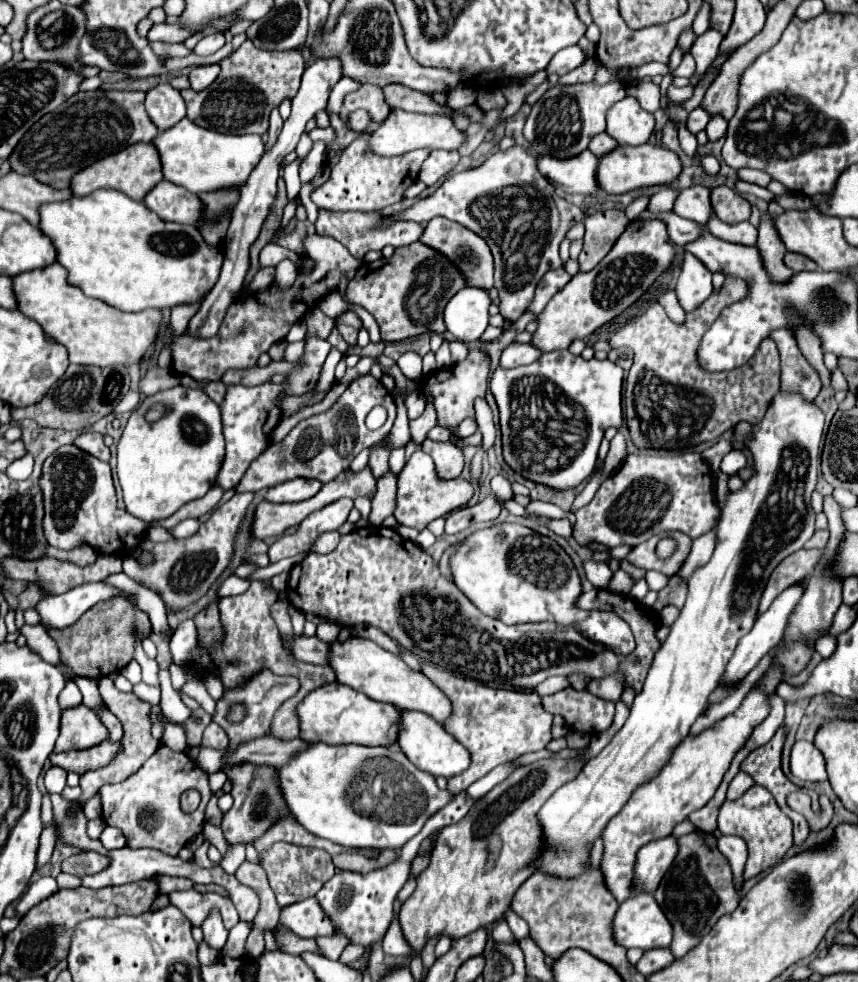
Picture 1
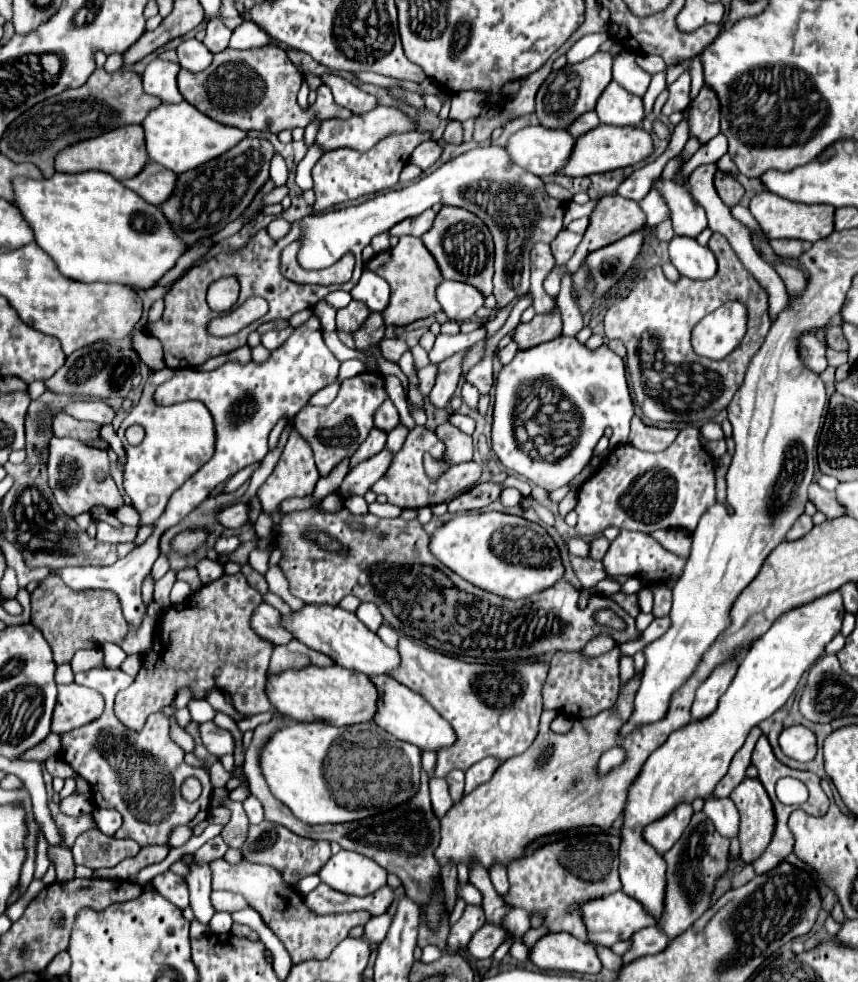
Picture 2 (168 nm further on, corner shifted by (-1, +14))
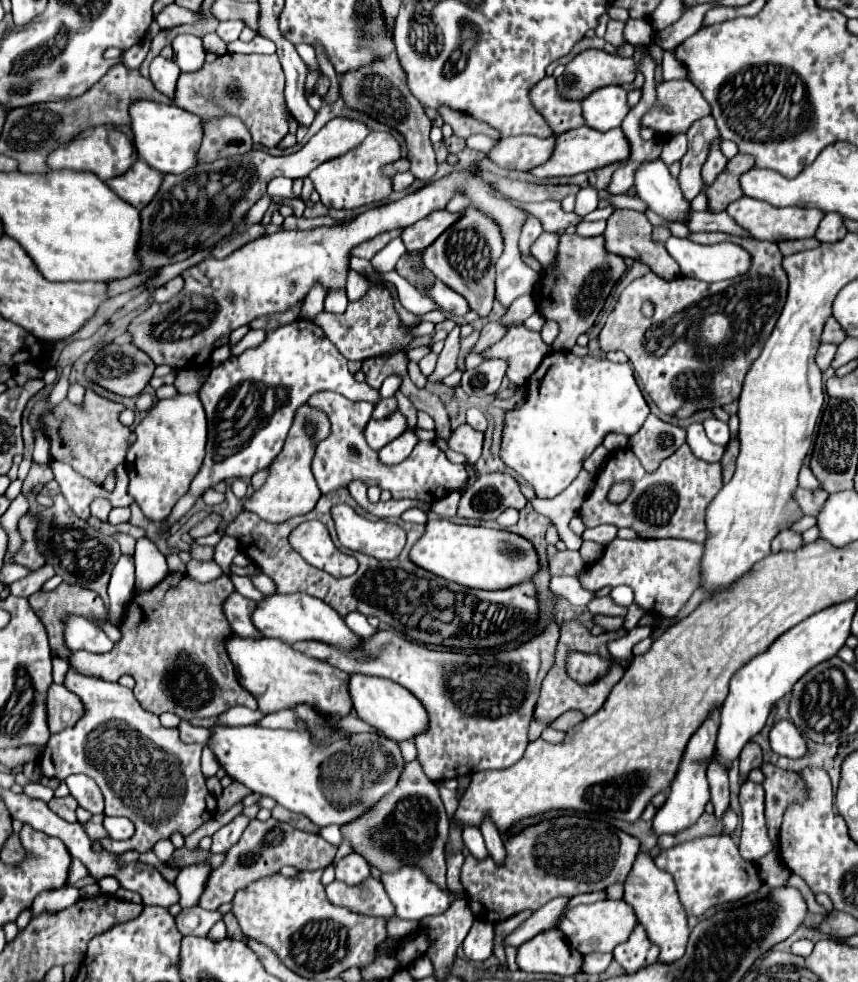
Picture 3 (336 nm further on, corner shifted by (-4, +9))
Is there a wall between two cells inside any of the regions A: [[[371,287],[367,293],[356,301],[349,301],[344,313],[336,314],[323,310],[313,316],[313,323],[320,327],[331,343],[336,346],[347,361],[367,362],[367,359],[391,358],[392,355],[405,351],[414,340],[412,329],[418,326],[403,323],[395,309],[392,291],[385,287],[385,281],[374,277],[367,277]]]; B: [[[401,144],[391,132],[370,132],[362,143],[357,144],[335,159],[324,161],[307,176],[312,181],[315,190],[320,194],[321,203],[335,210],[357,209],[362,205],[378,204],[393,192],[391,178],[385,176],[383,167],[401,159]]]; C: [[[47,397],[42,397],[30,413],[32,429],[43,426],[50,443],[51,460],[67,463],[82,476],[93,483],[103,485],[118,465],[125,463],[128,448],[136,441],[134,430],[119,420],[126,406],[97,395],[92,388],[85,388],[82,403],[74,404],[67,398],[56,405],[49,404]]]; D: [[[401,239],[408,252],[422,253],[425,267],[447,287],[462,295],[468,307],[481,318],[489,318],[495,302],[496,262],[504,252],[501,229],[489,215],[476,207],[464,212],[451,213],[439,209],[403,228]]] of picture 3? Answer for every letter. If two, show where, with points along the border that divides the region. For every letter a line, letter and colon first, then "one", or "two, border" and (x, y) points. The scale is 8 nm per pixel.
A: one
B: one
C: one
D: two, border (463, 212), (457, 221), (421, 252)

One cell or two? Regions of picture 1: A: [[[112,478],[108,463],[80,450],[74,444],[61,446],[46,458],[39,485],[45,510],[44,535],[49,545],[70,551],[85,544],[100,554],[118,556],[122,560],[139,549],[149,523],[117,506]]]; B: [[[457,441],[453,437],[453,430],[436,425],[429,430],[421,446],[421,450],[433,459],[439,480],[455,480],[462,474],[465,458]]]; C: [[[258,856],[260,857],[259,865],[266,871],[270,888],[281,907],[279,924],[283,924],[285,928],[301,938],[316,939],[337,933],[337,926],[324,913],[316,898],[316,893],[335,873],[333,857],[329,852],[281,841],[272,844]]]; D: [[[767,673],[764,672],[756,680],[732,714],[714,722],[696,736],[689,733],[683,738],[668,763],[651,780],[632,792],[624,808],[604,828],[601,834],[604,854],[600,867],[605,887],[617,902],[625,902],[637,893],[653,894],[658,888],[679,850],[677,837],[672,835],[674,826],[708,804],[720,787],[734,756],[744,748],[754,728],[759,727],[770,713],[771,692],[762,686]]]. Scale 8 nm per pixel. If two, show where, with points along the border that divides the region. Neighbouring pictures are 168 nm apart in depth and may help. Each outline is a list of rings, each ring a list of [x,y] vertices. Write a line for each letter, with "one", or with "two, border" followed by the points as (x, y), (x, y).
A: one
B: two, border (427, 437), (434, 440), (451, 440), (456, 444)
C: two, border (315, 897), (307, 897), (281, 907)
D: two, border (671, 834), (648, 841), (637, 852), (634, 862), (633, 881), (634, 889), (637, 892)

